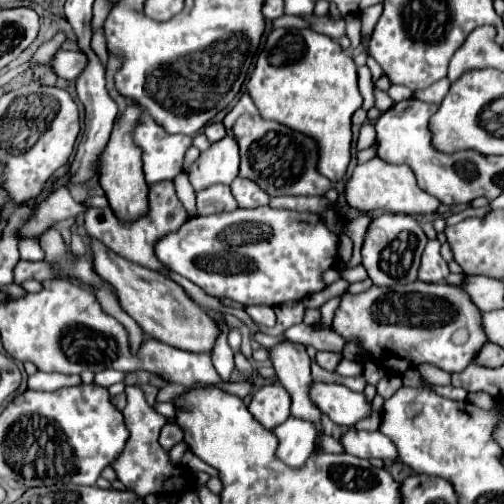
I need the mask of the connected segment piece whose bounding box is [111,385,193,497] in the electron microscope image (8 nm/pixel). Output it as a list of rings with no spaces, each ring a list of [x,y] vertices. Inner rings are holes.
[[[125,385],[125,395],[127,395],[127,405],[121,413],[125,417],[129,439],[125,443],[125,449],[117,455],[117,459],[111,465],[117,473],[117,479],[139,497],[145,497],[149,493],[179,493],[187,487],[193,487],[193,479],[187,473],[187,469],[181,465],[173,465],[169,461],[169,453],[157,441],[159,431],[167,419],[147,405],[143,391],[139,387]]]

